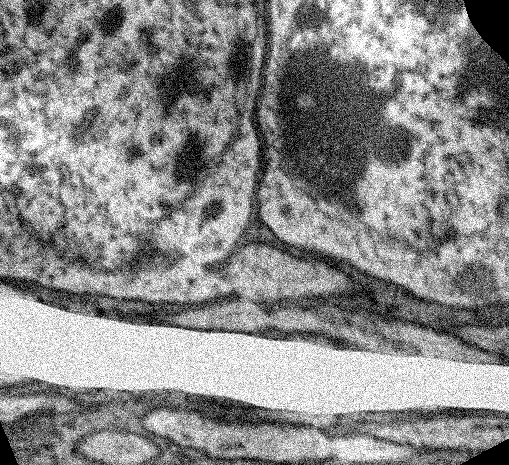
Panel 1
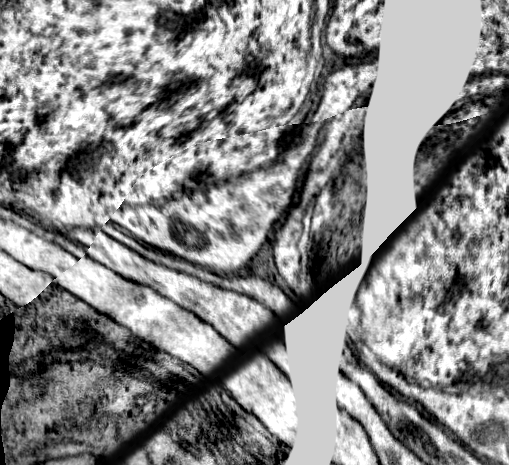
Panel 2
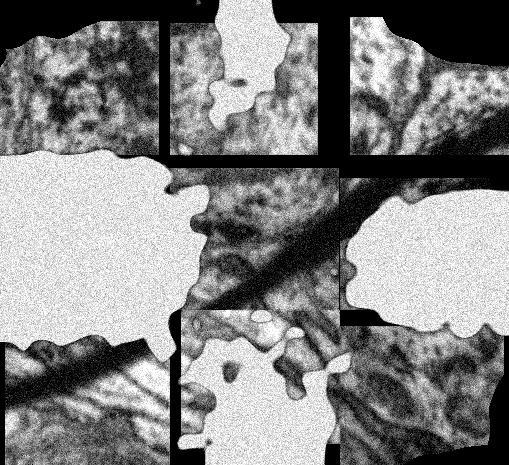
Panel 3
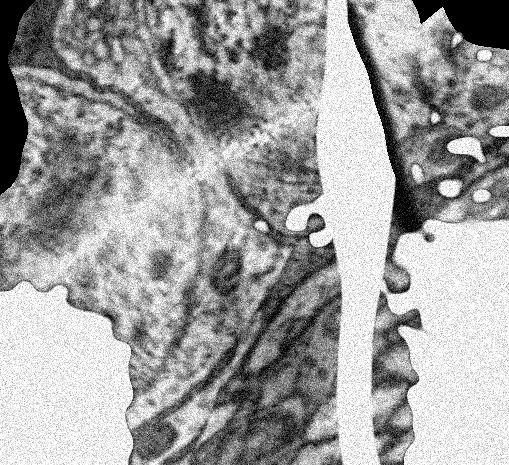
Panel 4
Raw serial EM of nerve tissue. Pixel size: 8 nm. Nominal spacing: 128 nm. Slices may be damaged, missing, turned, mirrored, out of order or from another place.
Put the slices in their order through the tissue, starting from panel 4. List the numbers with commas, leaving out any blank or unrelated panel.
4, 3, 1, 2

